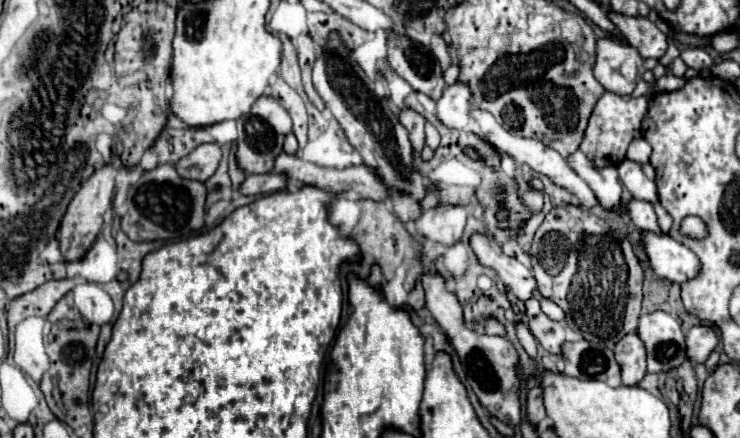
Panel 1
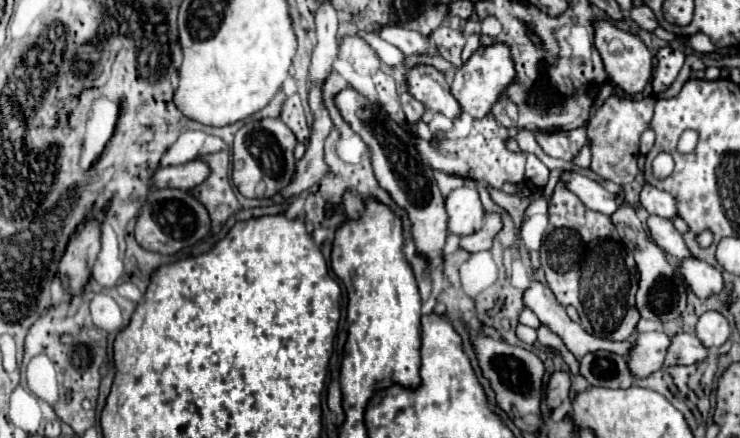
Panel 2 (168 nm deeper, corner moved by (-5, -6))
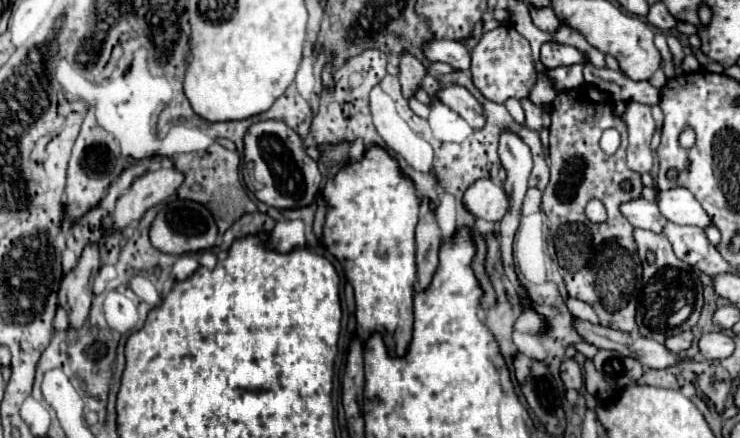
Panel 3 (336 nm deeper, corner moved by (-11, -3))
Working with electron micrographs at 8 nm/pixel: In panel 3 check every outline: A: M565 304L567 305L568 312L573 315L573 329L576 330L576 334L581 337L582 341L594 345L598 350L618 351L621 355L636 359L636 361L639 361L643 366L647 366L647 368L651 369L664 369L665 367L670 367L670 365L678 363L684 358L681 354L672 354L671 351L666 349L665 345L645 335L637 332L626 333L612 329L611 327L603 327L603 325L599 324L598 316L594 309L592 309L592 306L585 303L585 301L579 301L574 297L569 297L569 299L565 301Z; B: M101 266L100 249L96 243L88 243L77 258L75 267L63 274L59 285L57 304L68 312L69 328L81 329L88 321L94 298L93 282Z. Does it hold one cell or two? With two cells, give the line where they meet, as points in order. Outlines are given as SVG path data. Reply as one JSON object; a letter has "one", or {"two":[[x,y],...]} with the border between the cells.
{"A":{"two":[[573,318],[577,317],[598,324]]},"B":"one"}

